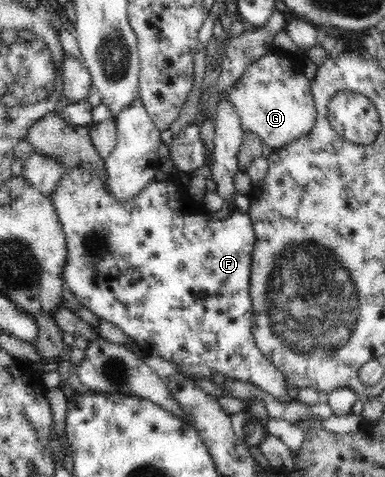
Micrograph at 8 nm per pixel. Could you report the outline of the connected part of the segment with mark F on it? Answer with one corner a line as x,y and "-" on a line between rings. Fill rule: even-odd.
82,163
82,166
68,170
58,180
58,184
51,192
50,198
58,218
61,220
61,227
65,232
68,252
64,268
66,288
72,291
81,306
91,310
99,319
110,322
122,330
130,341
137,343
141,347
143,354
158,355
164,360
176,364
178,370
188,379
207,378
212,380
214,374
222,374
225,378
248,381
254,386
260,387
262,391
266,391
266,394
274,396
276,400
288,404
290,395
288,395
287,378
282,374
282,371
278,371
274,363
270,362
270,359
258,348
252,334
254,309
252,309
250,296
250,274
256,235
249,211
240,212
234,210
229,218
213,220
212,215
206,215
206,211
202,208
198,210
198,208
189,207
185,204
186,198
185,193
180,192
172,182
162,184
162,182
154,180
152,184
148,184
130,202
118,203
115,202
114,198
111,198
110,191
107,190
105,183
99,179
97,170
89,166
88,163

